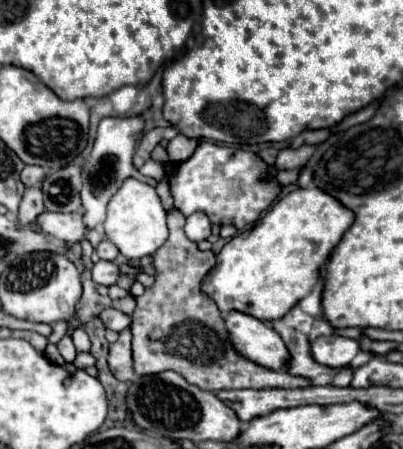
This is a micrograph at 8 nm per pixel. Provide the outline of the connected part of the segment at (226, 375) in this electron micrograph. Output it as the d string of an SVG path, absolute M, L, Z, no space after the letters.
M179 212L167 214L169 238L155 252L155 282L137 296L137 308L133 312L133 362L139 376L159 374L173 370L181 374L189 384L203 390L233 390L233 388L303 388L309 382L299 376L291 376L285 370L269 370L247 358L239 356L229 346L227 330L215 302L201 292L201 280L215 266L215 254L211 250L201 252L185 232L185 216Z

